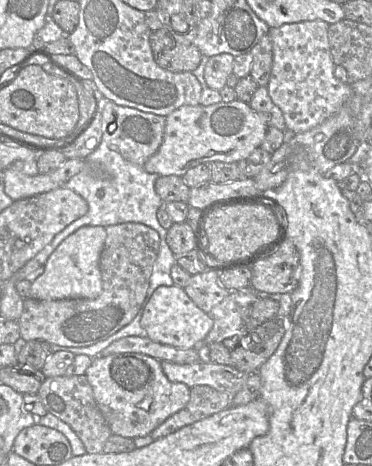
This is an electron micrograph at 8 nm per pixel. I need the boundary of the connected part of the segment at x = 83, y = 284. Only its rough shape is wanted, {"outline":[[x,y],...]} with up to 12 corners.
{"outline":[[83,226],[49,256],[28,298],[102,292],[106,228]]}

